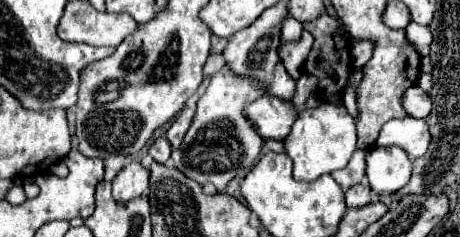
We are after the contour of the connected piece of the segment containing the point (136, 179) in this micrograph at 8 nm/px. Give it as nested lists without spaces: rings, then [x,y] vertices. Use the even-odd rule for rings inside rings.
[[[132,160],[114,178],[112,194],[118,202],[134,200],[136,196],[142,196],[148,190],[148,180],[150,180],[150,172],[138,160]]]

